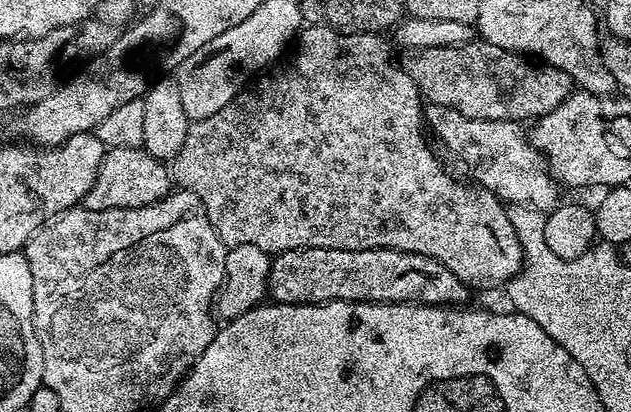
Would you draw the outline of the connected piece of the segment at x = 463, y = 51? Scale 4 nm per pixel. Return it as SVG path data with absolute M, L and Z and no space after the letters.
M482 39L451 47L405 49L399 64L411 76L422 98L432 105L447 106L464 117L489 121L534 120L549 114L572 92L566 72L538 63L519 53L504 50Z

